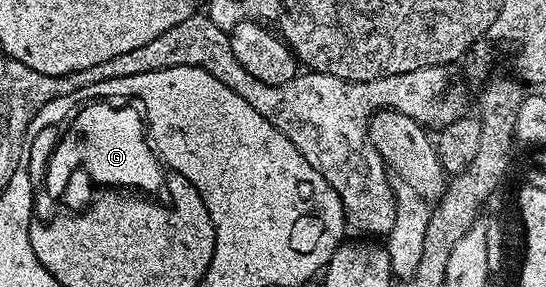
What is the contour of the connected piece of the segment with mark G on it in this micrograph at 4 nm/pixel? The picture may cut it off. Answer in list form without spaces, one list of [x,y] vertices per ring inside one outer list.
[[[93,102],[75,113],[71,121],[72,127],[51,149],[46,175],[42,179],[49,197],[61,197],[58,186],[66,188],[68,178],[78,168],[102,186],[146,188],[152,192],[165,187],[164,168],[146,137],[143,115],[137,107],[126,106],[129,105]]]

